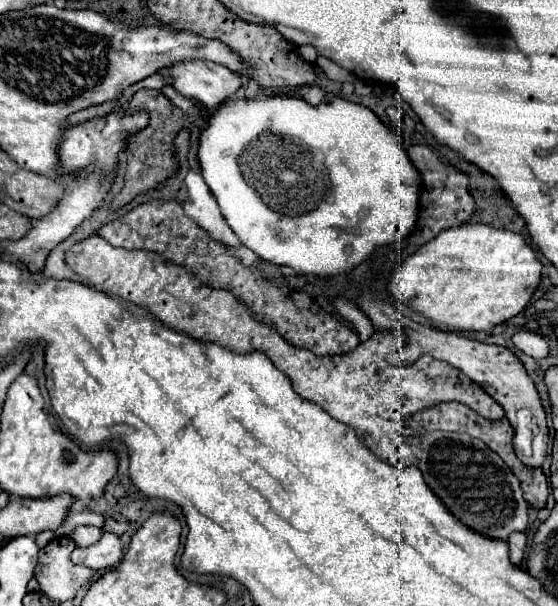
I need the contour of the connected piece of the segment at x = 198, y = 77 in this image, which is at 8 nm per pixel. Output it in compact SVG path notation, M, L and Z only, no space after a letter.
M183 60L171 68L159 70L159 74L169 78L171 86L181 96L195 98L209 110L217 108L227 98L233 98L241 86L239 74L209 60Z

